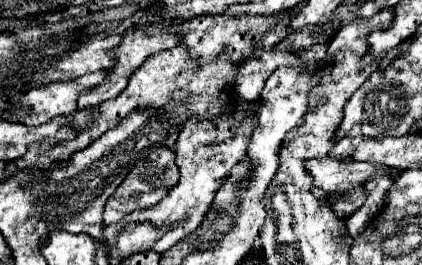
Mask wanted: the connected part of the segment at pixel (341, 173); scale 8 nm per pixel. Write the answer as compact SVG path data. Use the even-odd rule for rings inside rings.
M325 157L321 161L307 161L307 171L315 179L315 187L323 189L325 193L345 193L349 189L365 185L373 175L387 173L391 177L401 175L403 171L391 169L381 163L371 161L335 161L331 157Z

